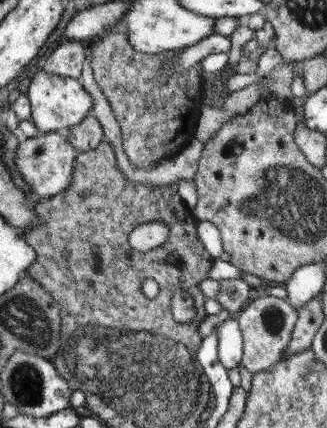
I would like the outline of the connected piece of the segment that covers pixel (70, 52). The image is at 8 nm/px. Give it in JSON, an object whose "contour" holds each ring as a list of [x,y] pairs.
{"contour":[[[69,41],[57,47],[47,57],[43,71],[49,75],[59,75],[59,77],[81,77],[83,61],[85,61],[83,47],[77,45],[77,41]]]}

